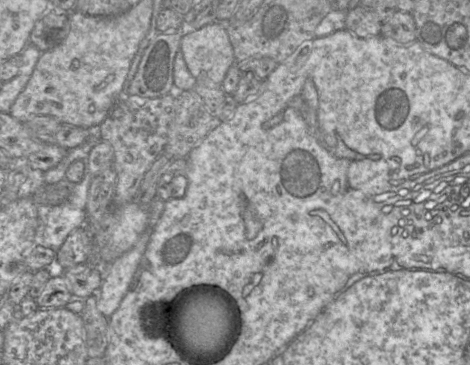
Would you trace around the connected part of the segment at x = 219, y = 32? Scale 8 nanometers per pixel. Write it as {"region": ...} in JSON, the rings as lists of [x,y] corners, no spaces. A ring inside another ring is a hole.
{"region":[[[220,22],[183,35],[179,50],[194,79],[210,88],[221,86],[230,66],[237,63],[225,24]]]}

